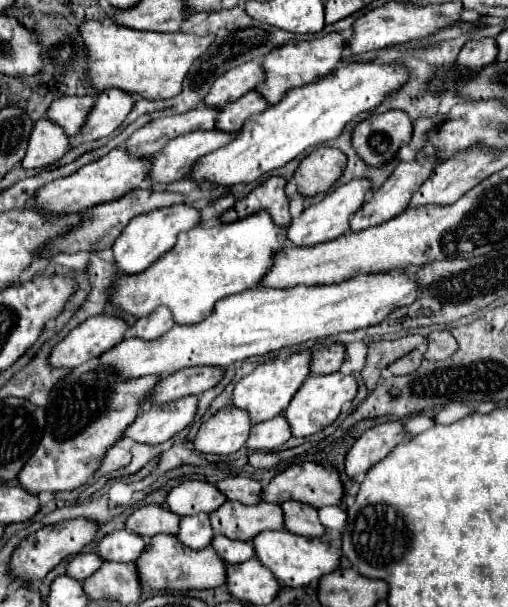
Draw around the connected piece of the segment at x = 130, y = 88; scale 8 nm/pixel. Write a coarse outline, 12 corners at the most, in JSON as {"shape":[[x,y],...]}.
{"shape":[[88,20],[88,82],[146,100],[180,94],[212,36]]}

